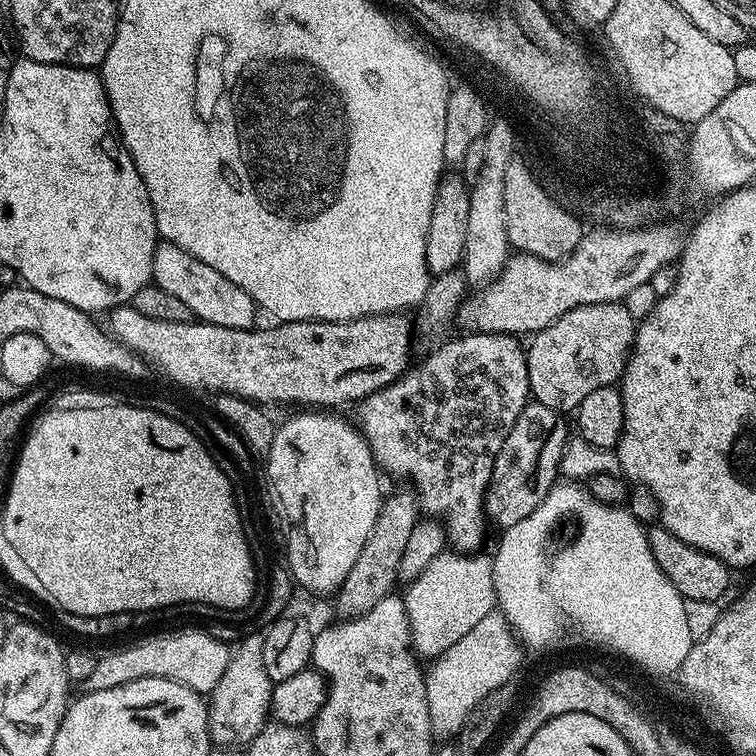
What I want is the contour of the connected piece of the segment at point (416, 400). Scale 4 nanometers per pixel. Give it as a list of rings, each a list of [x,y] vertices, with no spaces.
[[[473,332],[471,334],[460,334],[457,340],[448,340],[441,348],[436,349],[425,358],[421,364],[413,363],[405,371],[404,375],[397,378],[393,384],[387,384],[382,390],[370,394],[365,400],[359,401],[355,409],[355,419],[358,427],[364,433],[364,441],[370,446],[372,456],[376,460],[377,469],[381,473],[389,472],[400,480],[409,480],[411,487],[416,493],[418,508],[425,517],[435,518],[444,526],[446,540],[457,553],[479,553],[484,547],[484,495],[488,489],[488,483],[494,470],[494,458],[498,458],[498,450],[502,450],[502,442],[510,434],[514,422],[518,422],[518,414],[530,403],[530,378],[528,377],[528,354],[525,345],[519,344],[515,335],[507,332]]]

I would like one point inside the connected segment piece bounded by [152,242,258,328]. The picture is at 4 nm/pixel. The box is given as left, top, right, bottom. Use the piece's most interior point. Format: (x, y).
(213, 299)

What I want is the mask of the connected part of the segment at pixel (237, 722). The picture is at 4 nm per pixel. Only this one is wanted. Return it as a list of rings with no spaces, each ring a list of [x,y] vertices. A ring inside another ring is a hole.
[[[245,635],[228,657],[226,674],[218,678],[218,686],[214,686],[207,697],[208,733],[212,736],[213,745],[249,744],[269,723],[274,681],[266,674],[266,662],[262,662],[263,645],[263,635],[259,640],[249,640]]]

